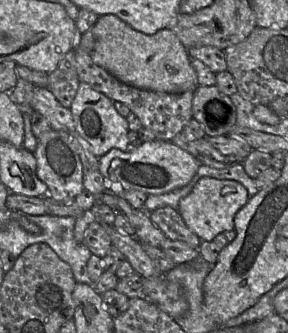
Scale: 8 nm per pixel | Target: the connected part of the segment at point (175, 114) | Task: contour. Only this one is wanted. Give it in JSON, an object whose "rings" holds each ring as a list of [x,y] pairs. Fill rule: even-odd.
{"rings":[[[79,45],[73,51],[79,81],[88,83],[95,91],[104,94],[113,102],[125,104],[140,119],[143,127],[151,130],[157,139],[171,142],[193,119],[194,90],[171,94],[140,89],[121,82],[108,71],[95,64],[90,55]]]}

